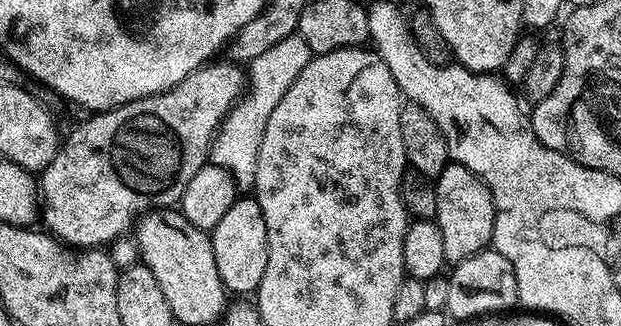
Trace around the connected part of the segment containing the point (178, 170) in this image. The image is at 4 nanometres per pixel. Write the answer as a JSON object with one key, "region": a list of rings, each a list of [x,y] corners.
{"region":[[[219,58],[214,62],[204,64],[202,68],[193,70],[193,74],[186,76],[176,88],[171,88],[167,92],[158,92],[155,96],[146,96],[140,100],[122,104],[116,108],[109,109],[108,112],[97,112],[88,115],[86,117],[88,120],[81,121],[68,136],[66,133],[62,137],[53,162],[49,162],[49,166],[44,168],[38,177],[37,191],[41,197],[41,224],[42,220],[44,224],[42,224],[42,227],[56,240],[70,246],[72,249],[95,250],[100,246],[107,246],[110,240],[117,239],[122,232],[127,232],[130,228],[132,231],[136,221],[146,216],[148,212],[152,210],[167,210],[172,206],[178,205],[185,194],[185,186],[189,186],[193,174],[197,174],[197,170],[201,170],[203,165],[208,163],[211,155],[211,144],[215,141],[216,134],[219,133],[219,125],[231,113],[231,108],[238,103],[248,87],[248,77],[245,75],[244,69],[242,72],[239,68],[242,67],[238,63],[232,62],[227,58]]]}

